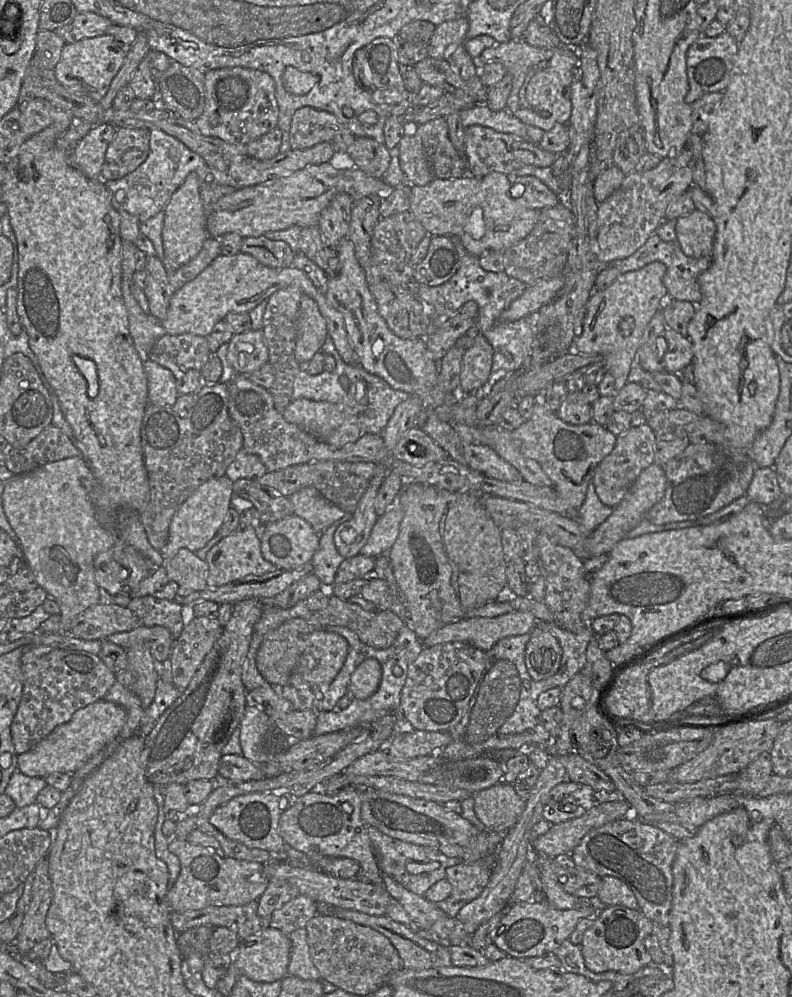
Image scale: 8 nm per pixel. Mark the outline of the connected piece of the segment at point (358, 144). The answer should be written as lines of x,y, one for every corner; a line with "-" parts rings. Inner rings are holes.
356,137
348,147
347,154
355,167
377,179
383,178
391,161
386,146
369,137

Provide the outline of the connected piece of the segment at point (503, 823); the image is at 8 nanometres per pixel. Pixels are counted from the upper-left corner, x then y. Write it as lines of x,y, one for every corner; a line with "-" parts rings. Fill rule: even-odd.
503,781
472,796
475,815
488,831
506,832
525,807
525,801
517,795
513,785

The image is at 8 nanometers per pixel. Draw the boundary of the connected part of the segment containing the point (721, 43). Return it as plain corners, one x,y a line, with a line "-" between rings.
723,31
720,35
710,38
701,35
689,48
686,56
686,70
689,83
689,91
685,96
685,102
692,104
706,94
713,92
723,93
726,89
735,55
738,51
737,42

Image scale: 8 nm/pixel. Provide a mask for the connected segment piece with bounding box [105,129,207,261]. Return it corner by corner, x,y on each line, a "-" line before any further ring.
160,129
149,131
150,151
147,159
132,173
119,180
105,181
105,185
112,193
113,207
117,211
126,211
139,219
141,223
140,232
152,241
156,256
163,261
162,229
165,217
164,209
173,193
189,173
203,172
207,168
204,159
177,138

